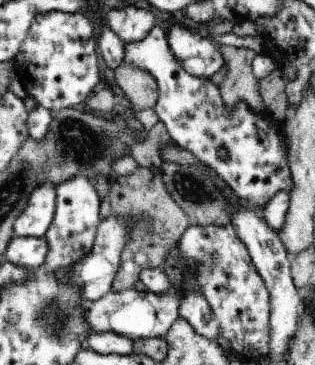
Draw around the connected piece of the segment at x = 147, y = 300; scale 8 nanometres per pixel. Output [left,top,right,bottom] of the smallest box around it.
[86,285,181,340]

